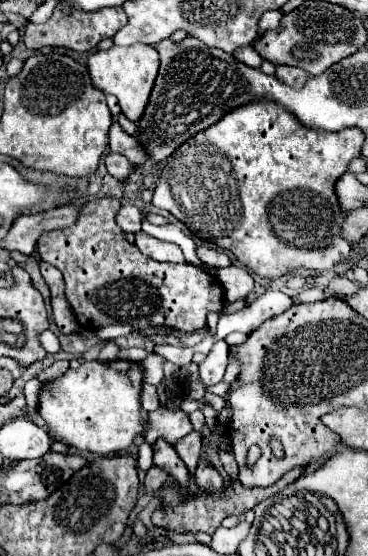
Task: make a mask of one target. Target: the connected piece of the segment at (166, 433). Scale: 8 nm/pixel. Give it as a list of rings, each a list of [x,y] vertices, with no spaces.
[[[159,408],[149,412],[149,430],[145,432],[145,440],[149,444],[157,440],[167,440],[171,446],[177,444],[183,436],[193,430],[191,420],[185,412],[171,412],[167,408]]]

